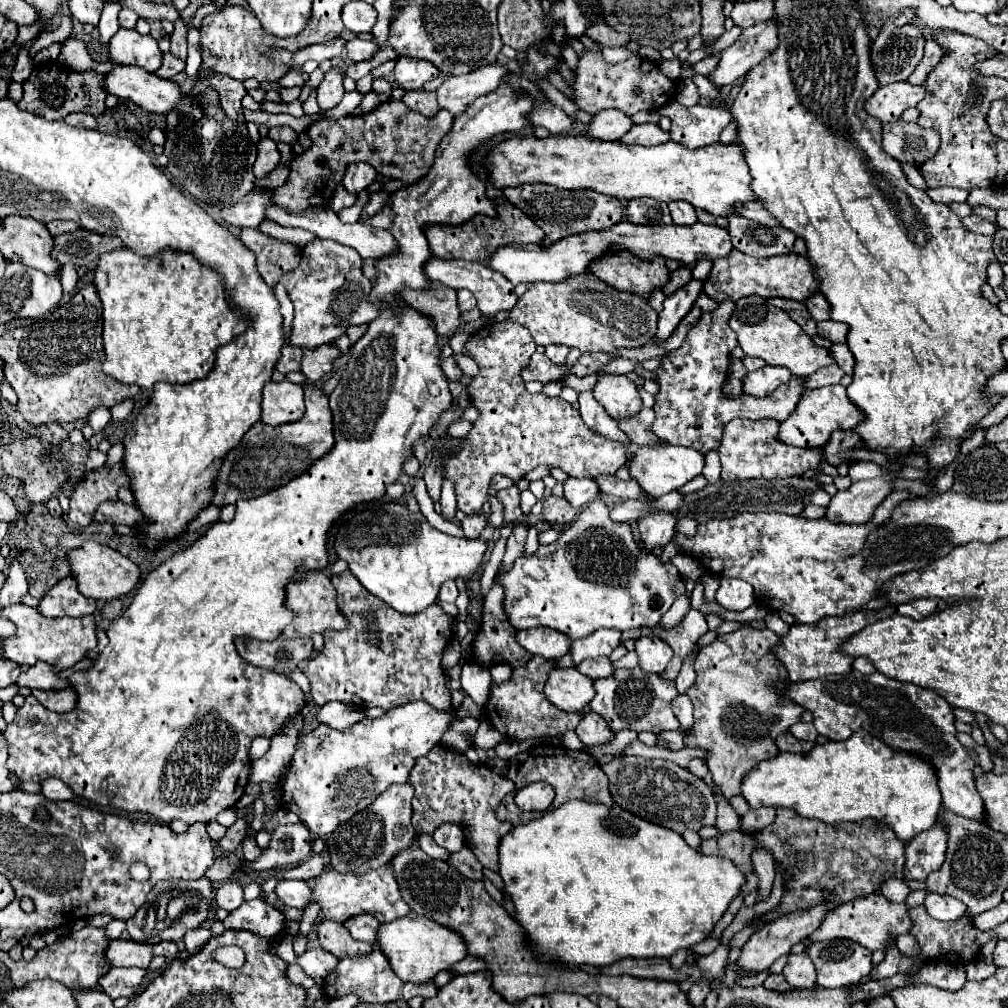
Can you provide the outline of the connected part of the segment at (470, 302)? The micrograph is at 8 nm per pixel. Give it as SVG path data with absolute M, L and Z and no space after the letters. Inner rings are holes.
M467 289L457 291L457 299L459 299L459 307L461 307L461 311L471 311L471 309L477 305L473 293L467 291Z

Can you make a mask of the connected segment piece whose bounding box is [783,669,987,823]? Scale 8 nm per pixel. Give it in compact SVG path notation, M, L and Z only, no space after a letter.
M855 669L841 675L825 675L815 681L791 683L783 695L793 697L797 703L805 705L805 709L815 715L813 725L817 731L831 741L849 739L849 735L857 729L865 729L877 739L881 735L881 739L895 749L929 757L937 769L945 807L955 815L987 823L983 799L975 789L975 761L971 759L969 751L957 741L953 707L941 695L915 683L891 679L879 671L863 675Z

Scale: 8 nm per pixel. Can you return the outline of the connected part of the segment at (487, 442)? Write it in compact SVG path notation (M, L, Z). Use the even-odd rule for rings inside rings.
M491 323L491 325L487 325L487 327L483 327L483 329L479 329L477 333L473 333L471 337L469 337L469 341L465 343L465 349L471 353L471 357L477 361L477 365L479 365L479 373L473 377L473 381L471 381L471 385L469 385L469 393L471 393L471 399L473 399L473 405L479 409L479 419L473 423L473 429L471 429L471 433L465 437L465 439L461 439L459 441L459 449L457 451L451 451L451 449L447 449L447 453L451 453L451 457L445 461L445 477L449 477L449 479L453 479L455 481L455 485L457 485L457 509L461 509L461 511L465 511L467 515L477 515L479 513L479 509L481 509L481 505L488 501L487 487L489 487L489 483L491 483L491 477L493 475L505 475L505 477L509 477L509 479L513 479L513 481L521 481L531 469L535 469L537 465L551 465L551 467L557 467L561 470L565 471L569 477L597 477L597 475L613 475L619 467L623 467L625 465L625 451L621 451L621 447L617 447L617 443L609 443L609 439L601 439L601 435L593 435L593 431L589 431L587 427L585 427L585 423L583 423L583 419L581 419L581 415L579 415L579 411L577 409L573 409L569 403L565 403L563 399L551 399L551 397L547 397L543 391L541 393L529 393L527 389L525 389L525 383L523 383L523 379L521 379L521 371L525 369L525 365L529 365L529 357L535 353L535 341L533 341L533 337L529 335L529 331L525 329L525 327L521 327L521 325L515 325L515 323Z

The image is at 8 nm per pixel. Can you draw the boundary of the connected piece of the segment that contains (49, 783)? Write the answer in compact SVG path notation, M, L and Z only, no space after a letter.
M47 779L45 783L41 783L43 787L43 795L51 801L65 801L65 799L77 799L77 795L71 791L71 787L67 787L65 783L61 783L61 779Z

